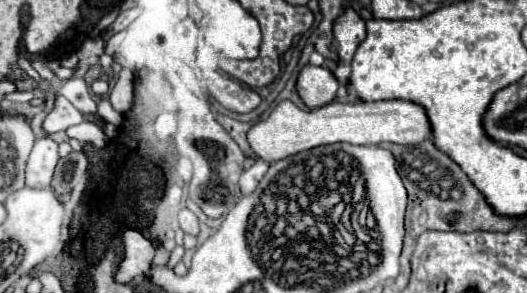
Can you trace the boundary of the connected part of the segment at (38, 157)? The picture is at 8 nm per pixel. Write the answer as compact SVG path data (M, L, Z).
M40 139L34 143L26 165L26 185L36 189L50 189L52 173L58 163L58 143L52 139Z

